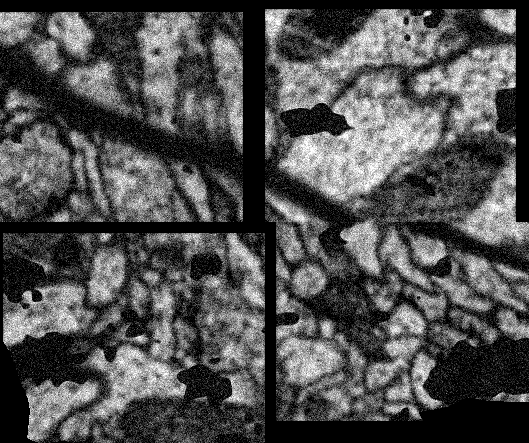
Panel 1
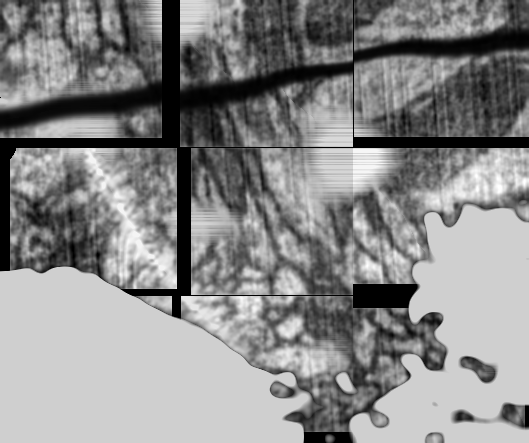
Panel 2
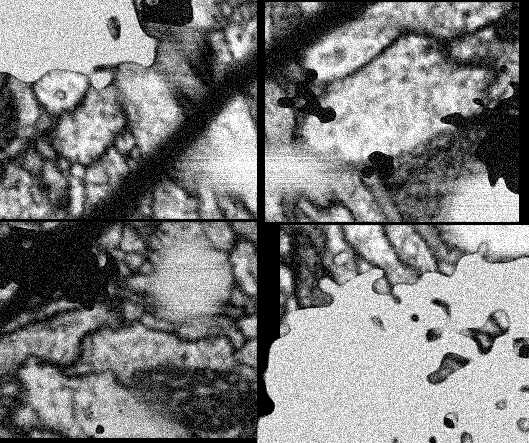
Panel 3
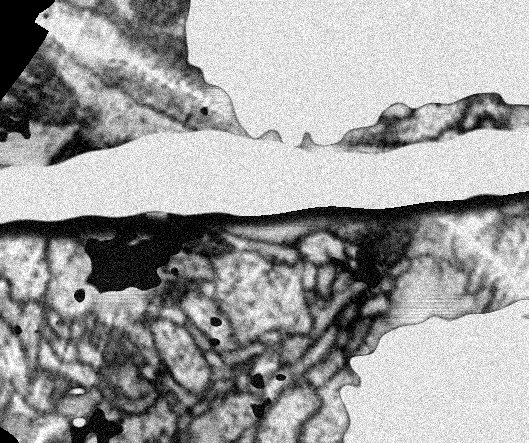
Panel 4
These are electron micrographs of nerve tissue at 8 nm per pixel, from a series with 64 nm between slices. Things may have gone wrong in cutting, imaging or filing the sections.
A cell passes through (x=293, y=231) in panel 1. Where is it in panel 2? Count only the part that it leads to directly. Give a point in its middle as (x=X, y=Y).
(x=260, y=251)

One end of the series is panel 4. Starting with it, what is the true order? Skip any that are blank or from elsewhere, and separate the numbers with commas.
4, 3, 2, 1

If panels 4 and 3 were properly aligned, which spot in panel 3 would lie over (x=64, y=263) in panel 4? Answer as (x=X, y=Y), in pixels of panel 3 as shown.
(x=102, y=115)

